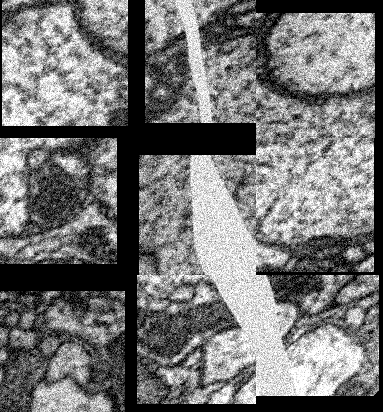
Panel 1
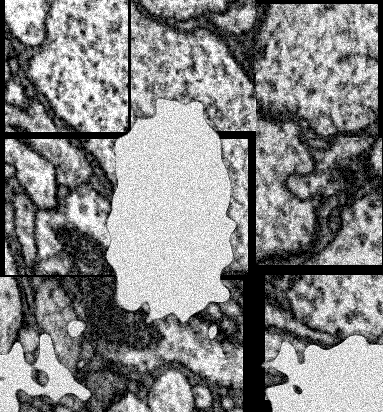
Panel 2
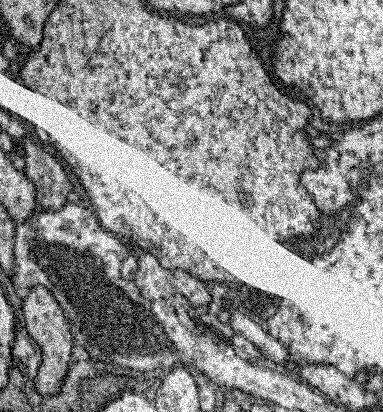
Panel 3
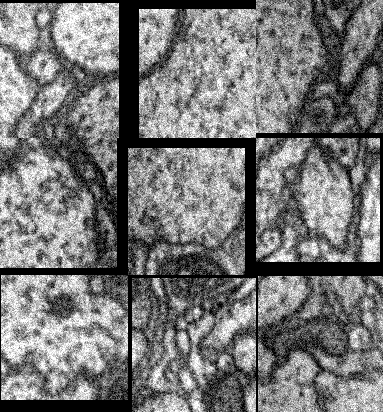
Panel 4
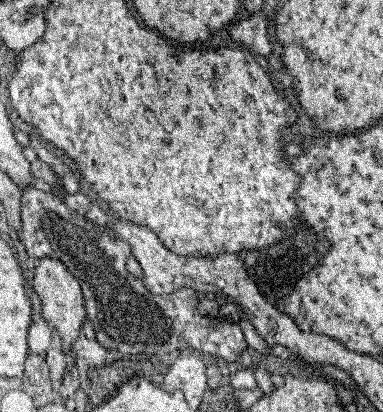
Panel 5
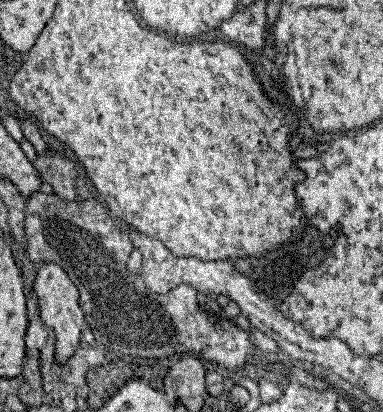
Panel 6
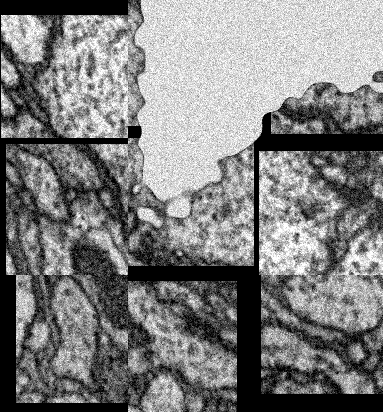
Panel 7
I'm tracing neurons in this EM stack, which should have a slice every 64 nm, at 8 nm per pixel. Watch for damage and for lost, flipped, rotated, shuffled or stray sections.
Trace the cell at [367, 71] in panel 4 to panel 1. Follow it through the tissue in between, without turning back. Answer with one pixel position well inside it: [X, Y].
[368, 279]

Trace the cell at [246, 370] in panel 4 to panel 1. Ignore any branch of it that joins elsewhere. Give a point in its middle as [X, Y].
[71, 360]

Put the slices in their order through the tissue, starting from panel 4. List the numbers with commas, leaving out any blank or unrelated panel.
4, 1, 5, 6, 3, 2, 7

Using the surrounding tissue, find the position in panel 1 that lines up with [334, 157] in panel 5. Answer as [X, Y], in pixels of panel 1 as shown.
[93, 75]

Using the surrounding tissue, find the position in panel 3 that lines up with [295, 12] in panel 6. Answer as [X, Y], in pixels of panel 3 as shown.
[304, 0]

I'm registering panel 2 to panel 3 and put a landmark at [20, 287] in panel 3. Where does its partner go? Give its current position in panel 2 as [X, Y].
[39, 269]

